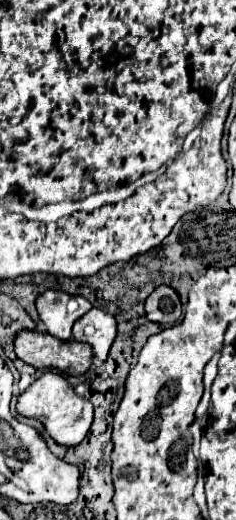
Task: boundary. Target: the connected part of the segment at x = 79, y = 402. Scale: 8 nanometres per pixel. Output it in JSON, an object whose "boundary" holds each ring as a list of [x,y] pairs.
{"boundary":[[[55,371],[43,373],[29,389],[25,389],[19,395],[17,413],[25,415],[25,417],[39,419],[45,425],[45,429],[49,431],[49,435],[59,445],[65,445],[65,447],[81,443],[85,439],[85,435],[89,433],[91,423],[93,423],[93,405],[91,405],[91,401],[77,395],[73,391],[73,387],[67,383],[67,379],[61,373],[55,373]]]}

